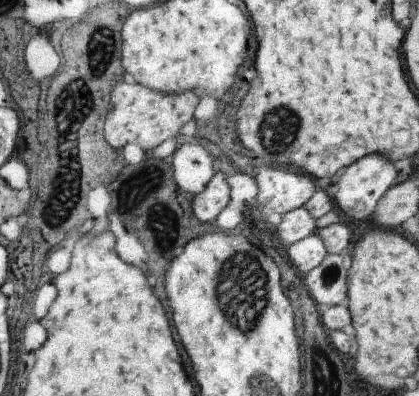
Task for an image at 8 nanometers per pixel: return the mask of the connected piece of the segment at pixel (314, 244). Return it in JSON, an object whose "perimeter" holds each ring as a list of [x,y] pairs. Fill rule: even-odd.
{"perimeter":[[[320,235],[308,236],[302,241],[291,245],[285,253],[290,266],[297,268],[302,277],[317,268],[329,254],[326,244]]]}

